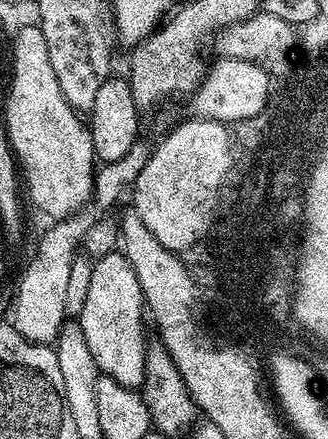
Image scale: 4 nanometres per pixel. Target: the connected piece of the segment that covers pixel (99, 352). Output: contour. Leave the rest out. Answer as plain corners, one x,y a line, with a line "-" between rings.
115,251
93,262
92,279
83,313
77,323
84,331
84,343
96,359
99,374
116,379
129,389
141,390
146,384
146,329
142,326
144,302
136,271
120,251

